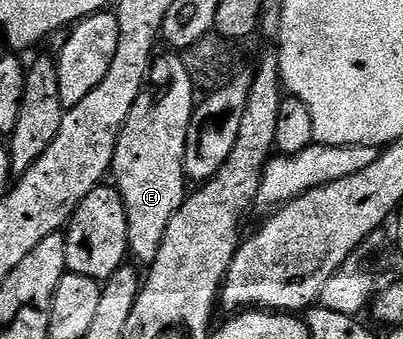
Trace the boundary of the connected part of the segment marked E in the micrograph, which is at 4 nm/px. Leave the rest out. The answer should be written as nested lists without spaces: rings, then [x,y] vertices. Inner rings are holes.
[[[175,52],[166,53],[160,53],[152,61],[147,82],[121,128],[110,168],[113,178],[115,174],[113,185],[125,204],[130,257],[136,258],[136,263],[144,262],[147,268],[157,260],[161,240],[165,240],[165,228],[169,228],[169,220],[173,220],[177,208],[181,208],[189,193],[189,179],[183,173],[183,161],[189,124],[197,105],[197,88],[191,83],[182,57]]]

